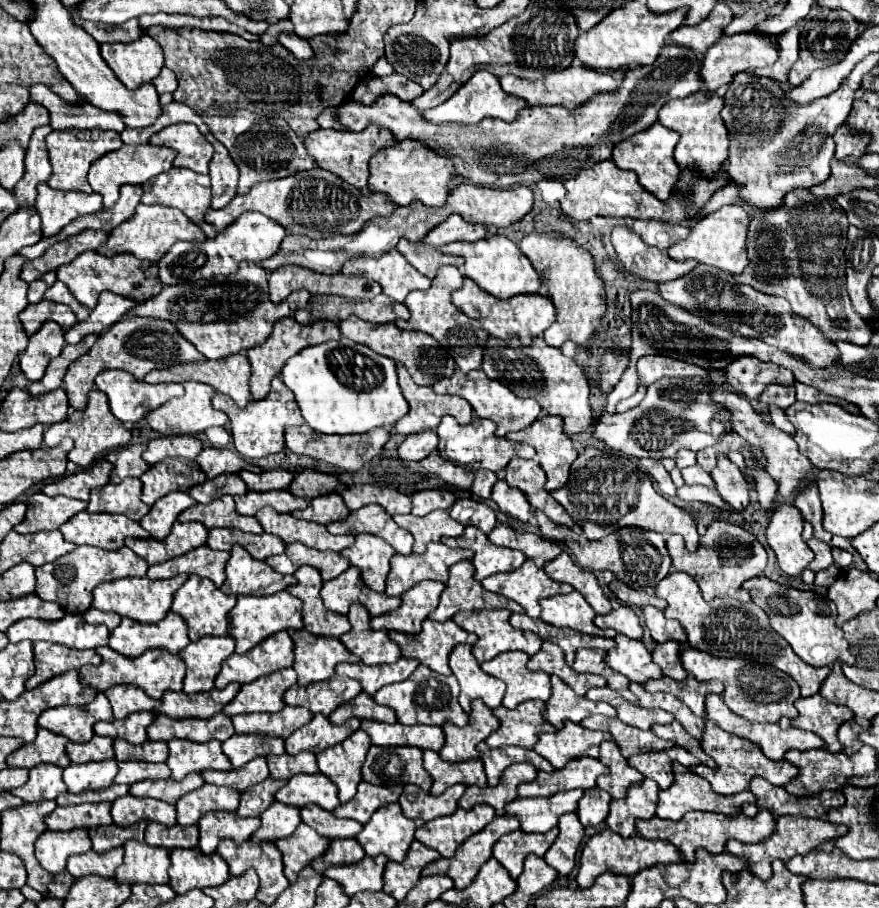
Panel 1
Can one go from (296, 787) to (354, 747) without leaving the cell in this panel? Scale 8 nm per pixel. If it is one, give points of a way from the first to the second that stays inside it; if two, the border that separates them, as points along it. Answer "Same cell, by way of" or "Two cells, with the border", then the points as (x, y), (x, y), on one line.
Two cells, with the border (319, 771), (336, 784), (338, 797), (342, 803)

